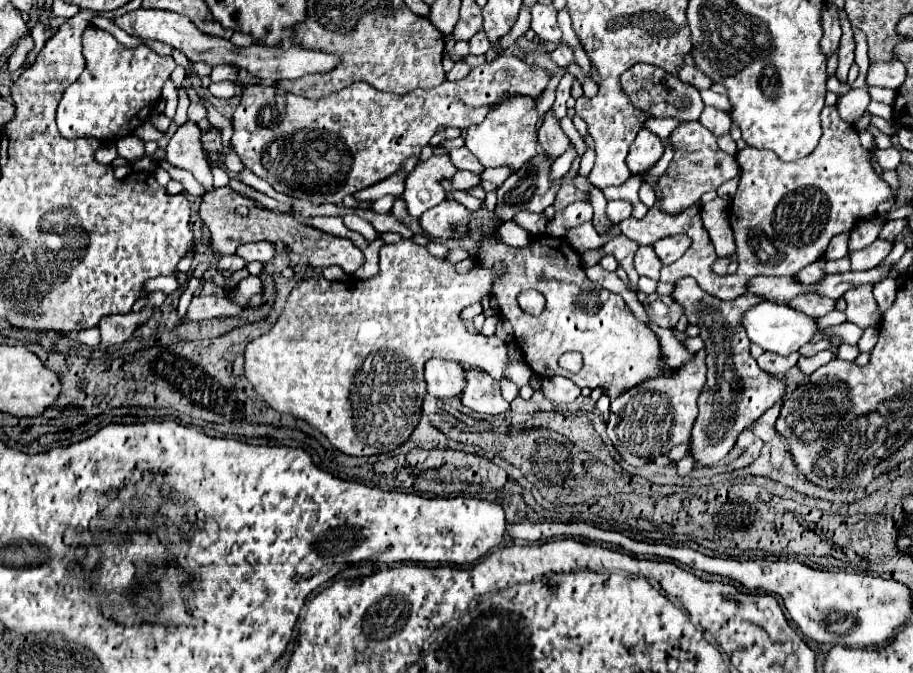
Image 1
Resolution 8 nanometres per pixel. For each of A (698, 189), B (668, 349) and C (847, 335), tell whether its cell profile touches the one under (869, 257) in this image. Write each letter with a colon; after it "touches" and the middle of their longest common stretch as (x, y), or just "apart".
A: apart
B: apart
C: apart

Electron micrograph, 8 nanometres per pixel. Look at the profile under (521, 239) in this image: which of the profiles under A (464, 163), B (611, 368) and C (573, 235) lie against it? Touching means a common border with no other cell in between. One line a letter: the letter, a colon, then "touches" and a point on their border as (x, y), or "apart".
A: apart
B: touches (511, 246)
C: apart

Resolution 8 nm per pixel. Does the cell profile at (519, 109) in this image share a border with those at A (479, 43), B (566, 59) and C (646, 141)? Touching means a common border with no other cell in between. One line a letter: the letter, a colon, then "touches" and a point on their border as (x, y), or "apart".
A: apart
B: apart
C: apart

